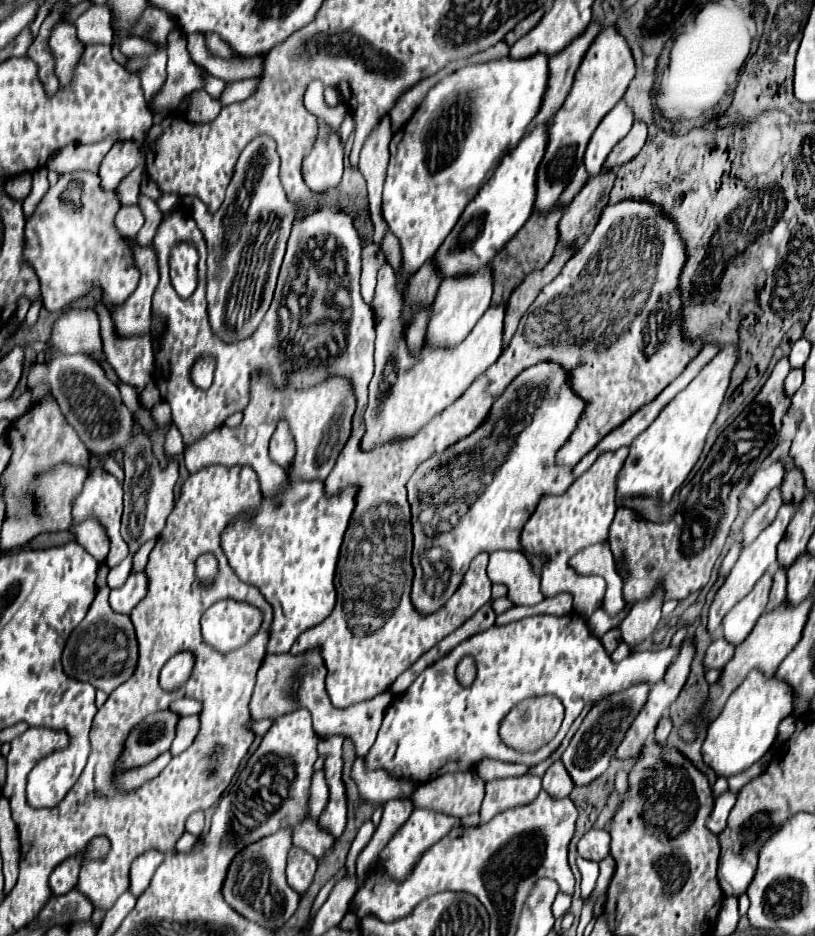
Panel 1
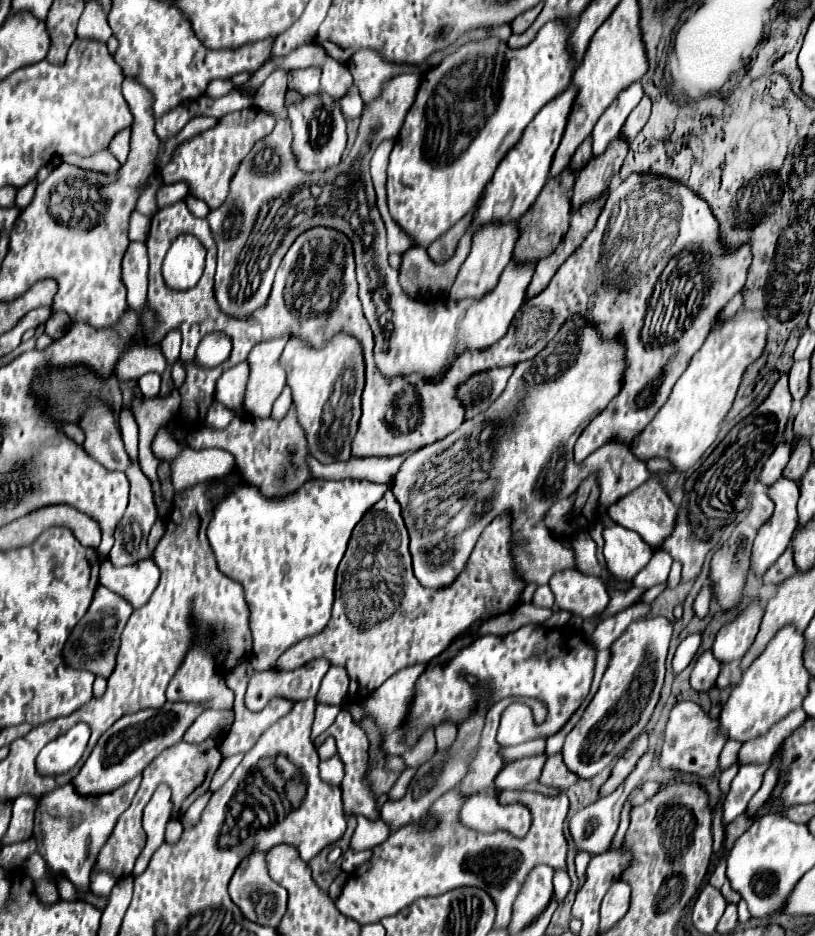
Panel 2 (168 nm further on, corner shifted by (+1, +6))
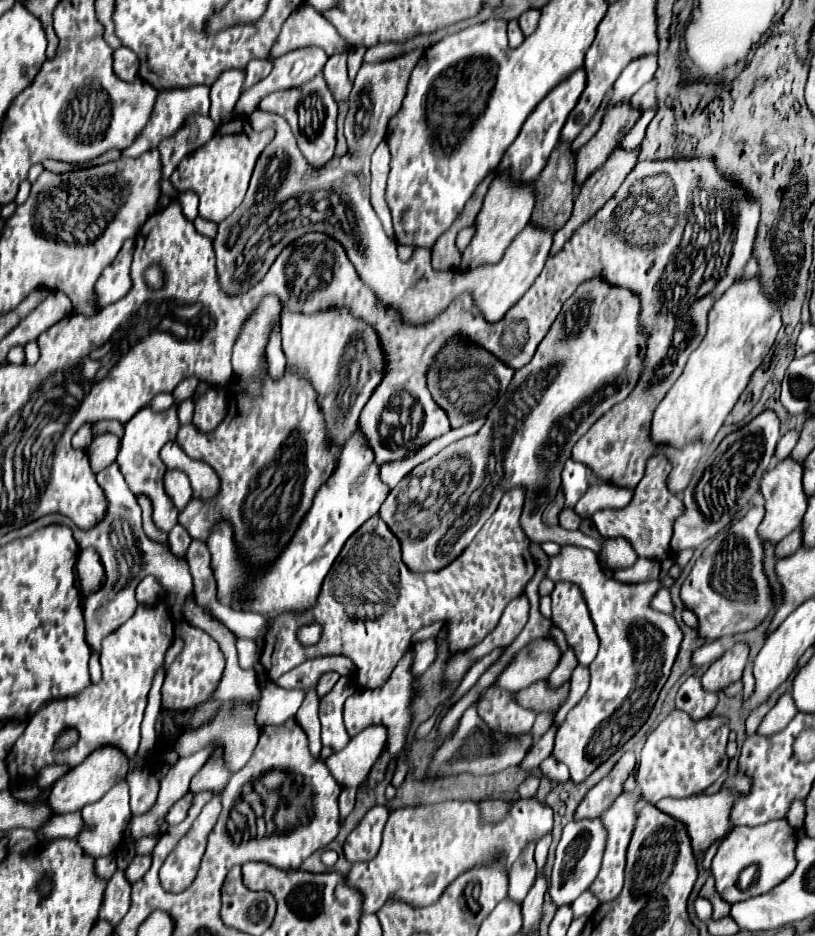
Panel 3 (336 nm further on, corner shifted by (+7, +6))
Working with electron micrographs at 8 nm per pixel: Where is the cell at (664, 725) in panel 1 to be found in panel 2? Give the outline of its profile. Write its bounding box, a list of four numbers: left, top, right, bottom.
[570,750,654,856]

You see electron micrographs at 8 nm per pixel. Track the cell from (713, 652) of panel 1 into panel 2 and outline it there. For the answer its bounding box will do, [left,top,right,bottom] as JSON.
[690,650,720,692]

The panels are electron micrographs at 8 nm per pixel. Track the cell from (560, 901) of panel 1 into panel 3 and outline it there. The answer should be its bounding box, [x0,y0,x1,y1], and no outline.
[536,836,550,872]

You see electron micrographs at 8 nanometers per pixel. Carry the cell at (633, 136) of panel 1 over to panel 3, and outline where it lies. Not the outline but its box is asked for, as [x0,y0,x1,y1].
[630,80,656,112]

